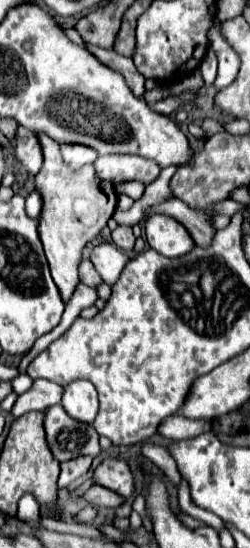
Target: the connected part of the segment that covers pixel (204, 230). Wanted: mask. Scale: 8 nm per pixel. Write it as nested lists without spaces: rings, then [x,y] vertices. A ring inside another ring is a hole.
[[[168,199],[168,201],[152,207],[148,211],[148,215],[152,215],[152,213],[164,213],[164,215],[170,215],[176,221],[180,221],[190,231],[196,245],[210,245],[212,237],[216,235],[216,229],[210,225],[208,217],[202,211],[196,211],[188,205],[184,205],[184,201],[180,201],[180,199]]]

